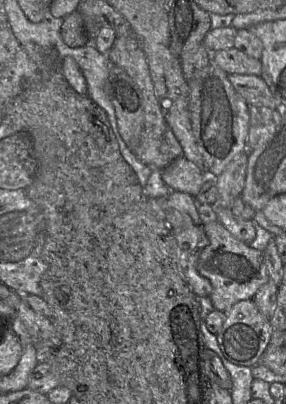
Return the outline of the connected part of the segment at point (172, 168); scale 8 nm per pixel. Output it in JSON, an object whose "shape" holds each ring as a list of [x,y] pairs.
{"shape":[[[184,157],[172,161],[161,173],[162,180],[171,189],[195,197],[204,183],[204,171]]]}

